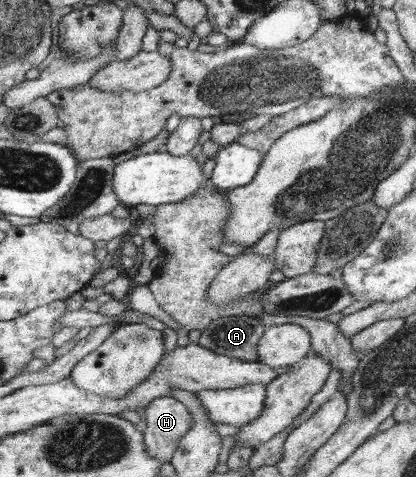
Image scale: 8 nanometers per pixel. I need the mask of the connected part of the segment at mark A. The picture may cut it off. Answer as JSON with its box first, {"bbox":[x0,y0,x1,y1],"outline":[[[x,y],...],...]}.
{"bbox":[198,315,267,362],"outline":[[[248,315],[223,316],[201,331],[198,345],[218,355],[245,362],[260,362],[258,342],[267,326]]]}

